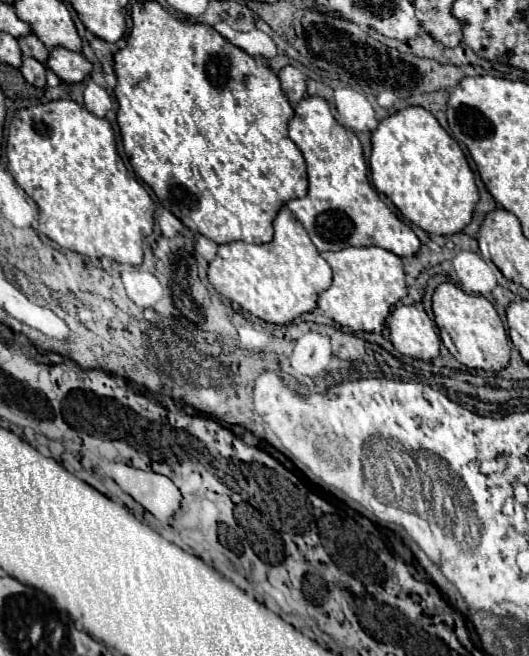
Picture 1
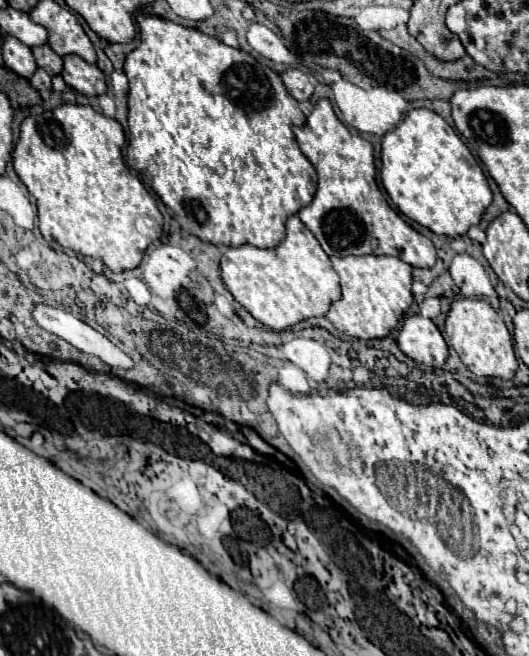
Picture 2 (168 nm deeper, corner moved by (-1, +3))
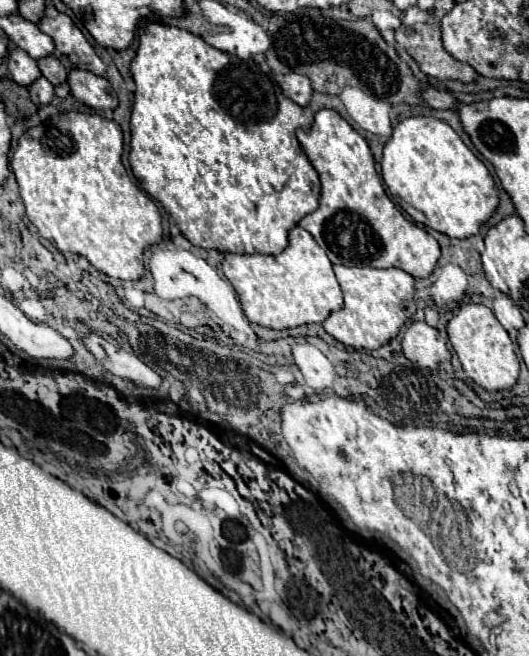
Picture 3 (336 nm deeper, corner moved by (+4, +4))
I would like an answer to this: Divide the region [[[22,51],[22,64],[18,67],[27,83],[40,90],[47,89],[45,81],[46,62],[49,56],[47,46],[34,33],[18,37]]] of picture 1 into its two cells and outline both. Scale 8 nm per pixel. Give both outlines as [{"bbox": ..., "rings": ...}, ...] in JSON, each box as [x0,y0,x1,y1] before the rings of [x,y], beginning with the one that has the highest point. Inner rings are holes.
[{"bbox":[18,33,49,64],"rings":[[[34,33],[18,37],[18,45],[22,54],[28,54],[29,57],[34,57],[40,63],[46,64],[49,50]]]},{"bbox":[18,54,47,90],"rings":[[[22,54],[22,64],[18,67],[27,83],[40,90],[47,89],[45,81],[46,64],[40,63],[28,54]]]}]

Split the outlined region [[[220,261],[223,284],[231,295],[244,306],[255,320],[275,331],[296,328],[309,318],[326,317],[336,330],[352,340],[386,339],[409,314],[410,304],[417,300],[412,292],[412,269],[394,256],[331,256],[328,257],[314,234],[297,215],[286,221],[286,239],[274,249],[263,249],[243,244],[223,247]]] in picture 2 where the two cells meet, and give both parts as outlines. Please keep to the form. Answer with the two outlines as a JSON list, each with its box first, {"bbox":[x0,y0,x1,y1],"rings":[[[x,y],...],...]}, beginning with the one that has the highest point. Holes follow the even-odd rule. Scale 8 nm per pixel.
[{"bbox":[220,215,341,331],"rings":[[[297,215],[286,221],[286,239],[274,249],[263,249],[243,244],[237,247],[223,247],[220,261],[223,284],[231,295],[244,306],[255,320],[275,331],[296,328],[309,318],[326,317],[332,303],[341,298],[338,273],[335,272],[331,257],[326,255],[320,242],[306,228]]]},{"bbox":[326,256,417,340],"rings":[[[331,256],[331,262],[339,276],[342,296],[331,304],[326,318],[352,340],[386,339],[409,314],[412,301],[417,300],[411,290],[413,267],[394,256]]]}]

